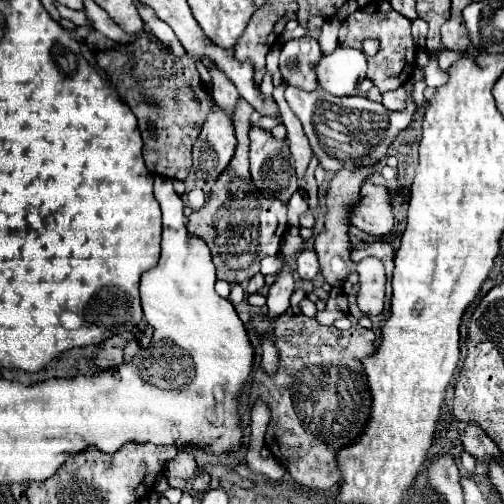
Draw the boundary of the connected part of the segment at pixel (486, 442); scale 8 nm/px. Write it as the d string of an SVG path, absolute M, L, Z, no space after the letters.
M469 424L463 432L461 432L461 444L465 446L465 450L469 454L473 454L475 458L497 458L501 460L501 450L497 448L495 442L489 440L489 436L485 434L483 428L479 428L477 424Z

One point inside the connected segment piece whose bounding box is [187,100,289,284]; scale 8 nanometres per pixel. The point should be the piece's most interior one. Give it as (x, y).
(240, 227)

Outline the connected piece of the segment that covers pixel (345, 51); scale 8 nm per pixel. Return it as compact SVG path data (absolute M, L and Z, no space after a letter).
M339 46L335 52L321 56L315 72L323 90L333 96L347 96L353 94L365 78L367 60L361 50Z

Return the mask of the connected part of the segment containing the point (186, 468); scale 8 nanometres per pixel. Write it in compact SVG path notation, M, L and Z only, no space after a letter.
M183 448L179 450L179 454L165 466L165 476L169 478L193 478L195 476L195 460L193 460L193 450L191 448Z

